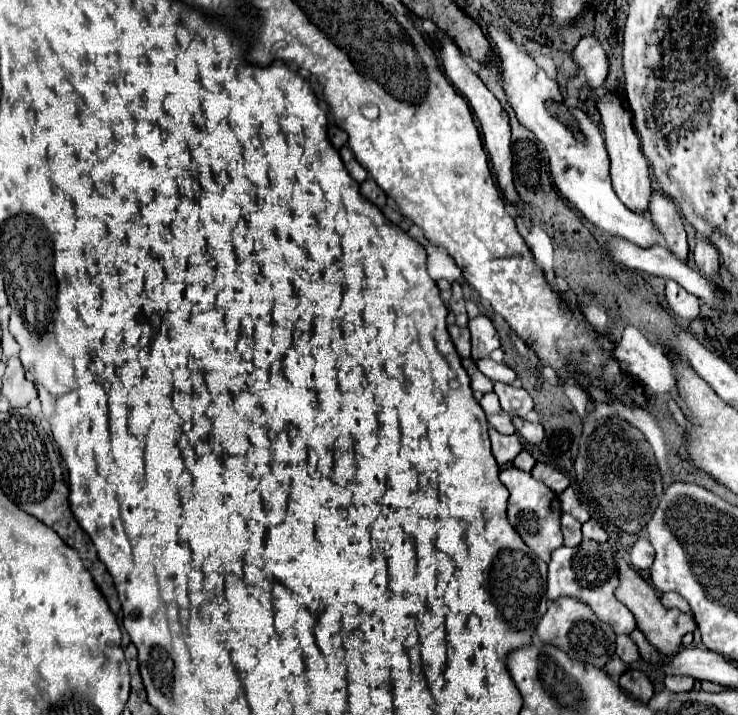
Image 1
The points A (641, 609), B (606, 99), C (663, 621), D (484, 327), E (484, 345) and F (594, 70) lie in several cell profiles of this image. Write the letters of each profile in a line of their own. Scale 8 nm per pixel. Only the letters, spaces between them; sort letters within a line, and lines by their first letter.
A C
B
D E
F

